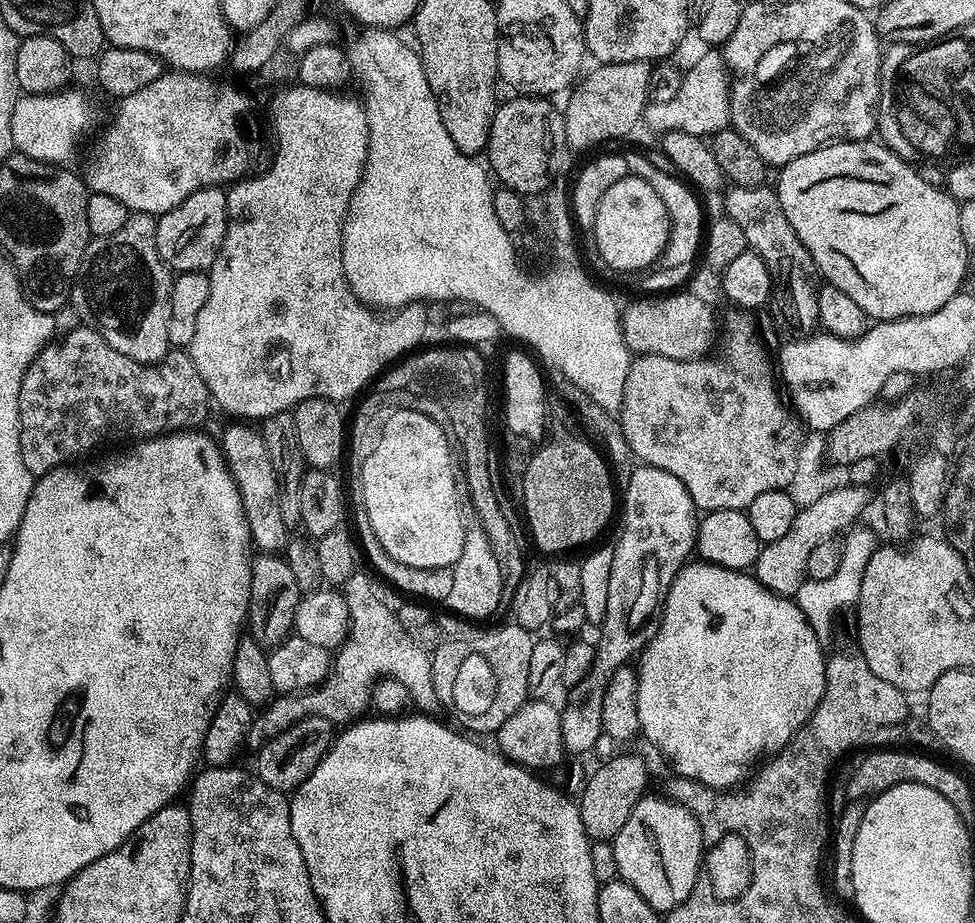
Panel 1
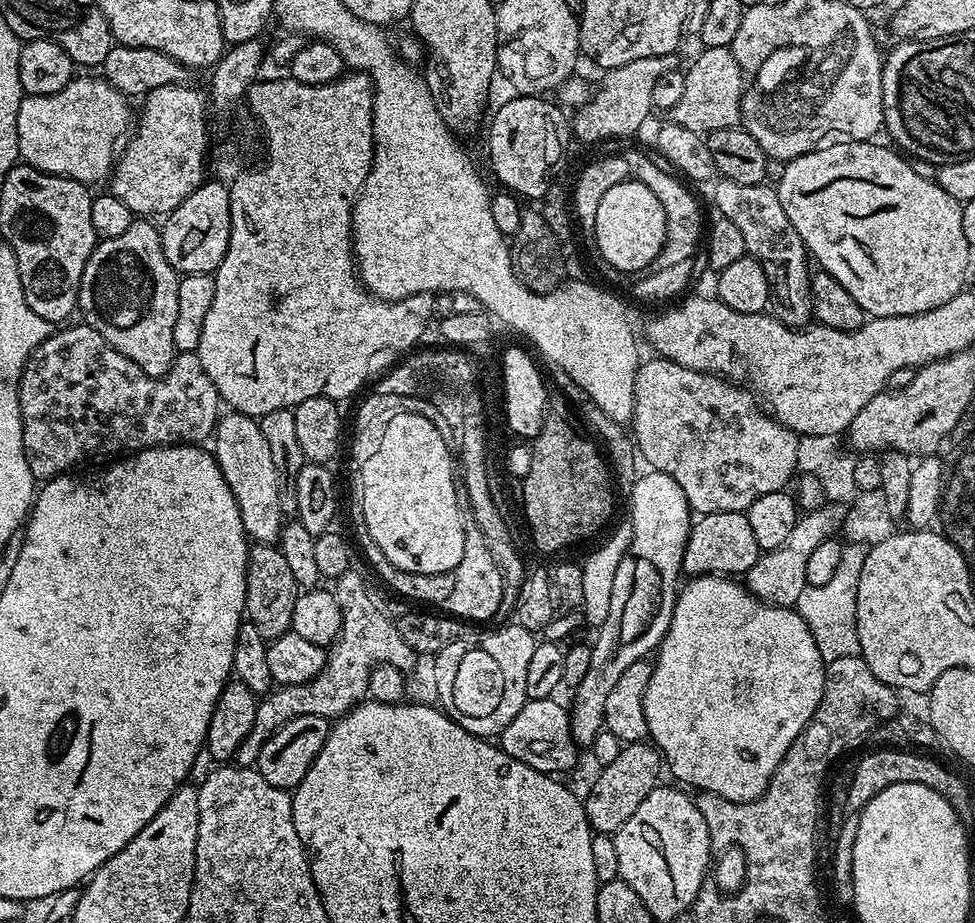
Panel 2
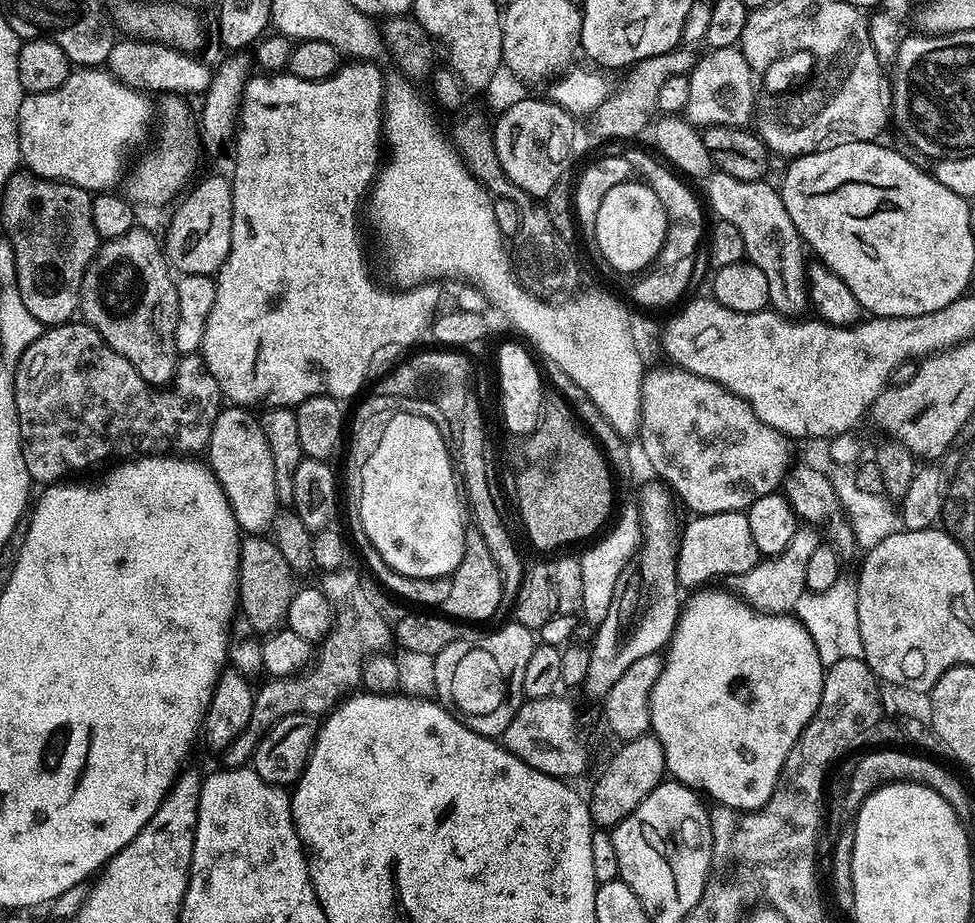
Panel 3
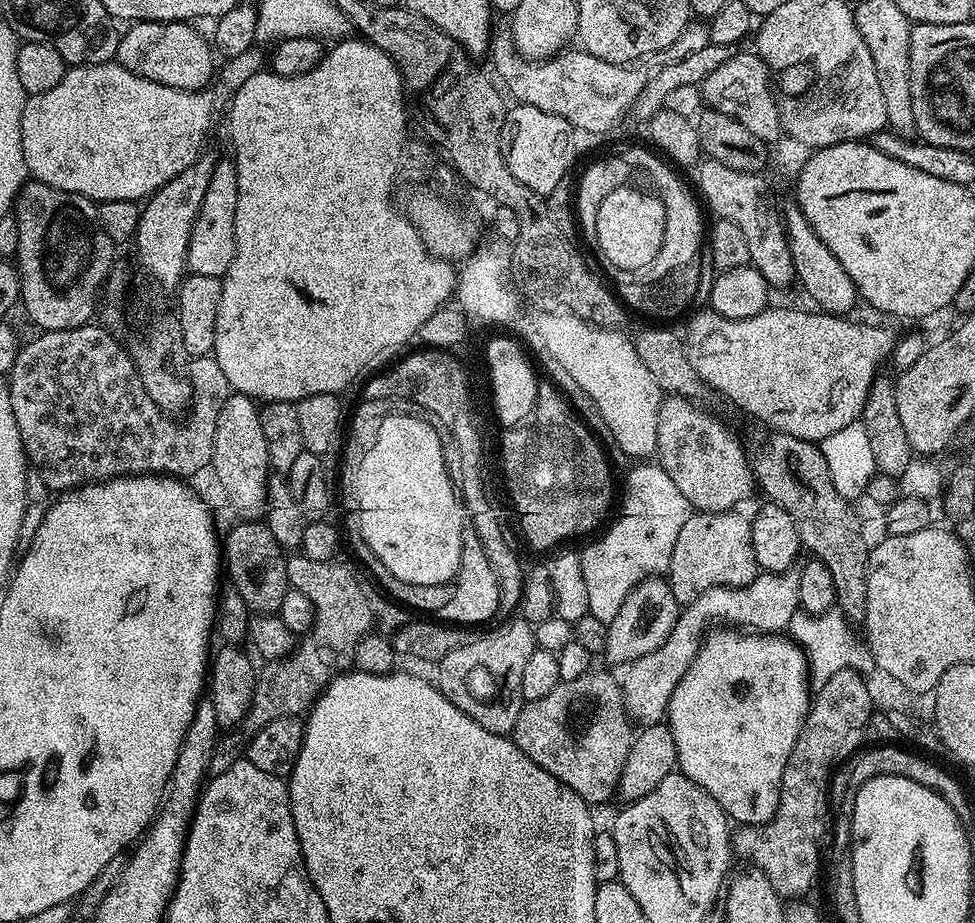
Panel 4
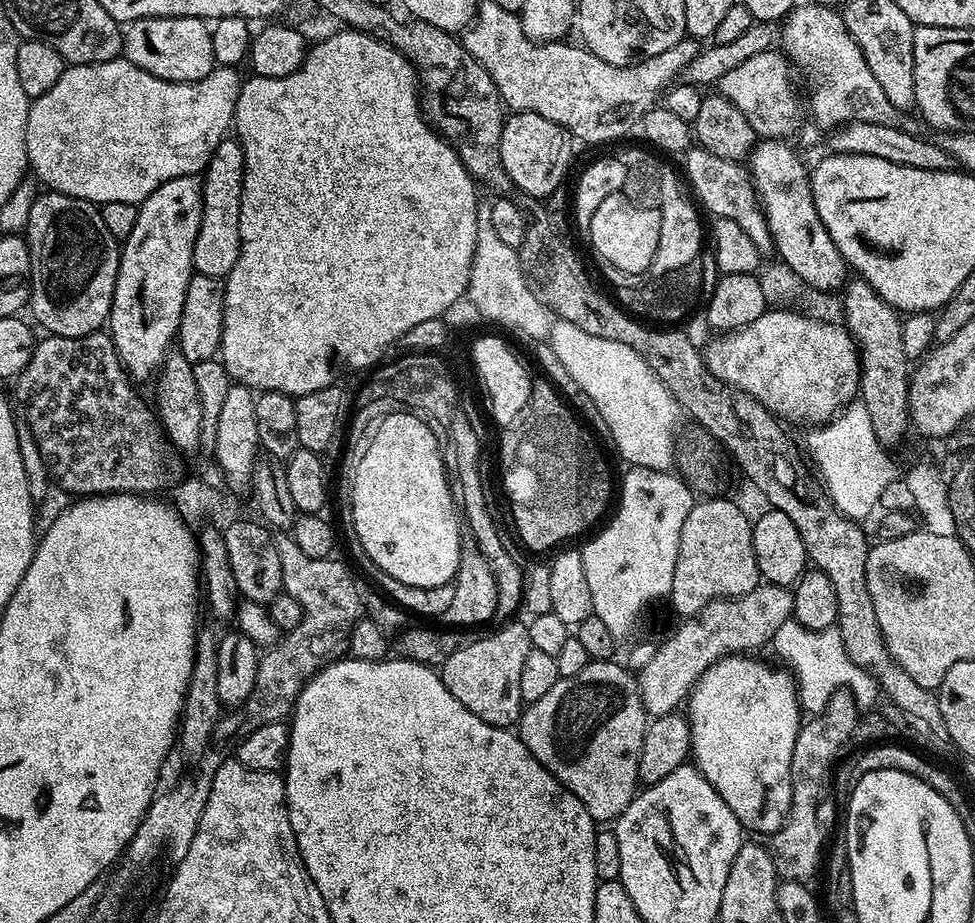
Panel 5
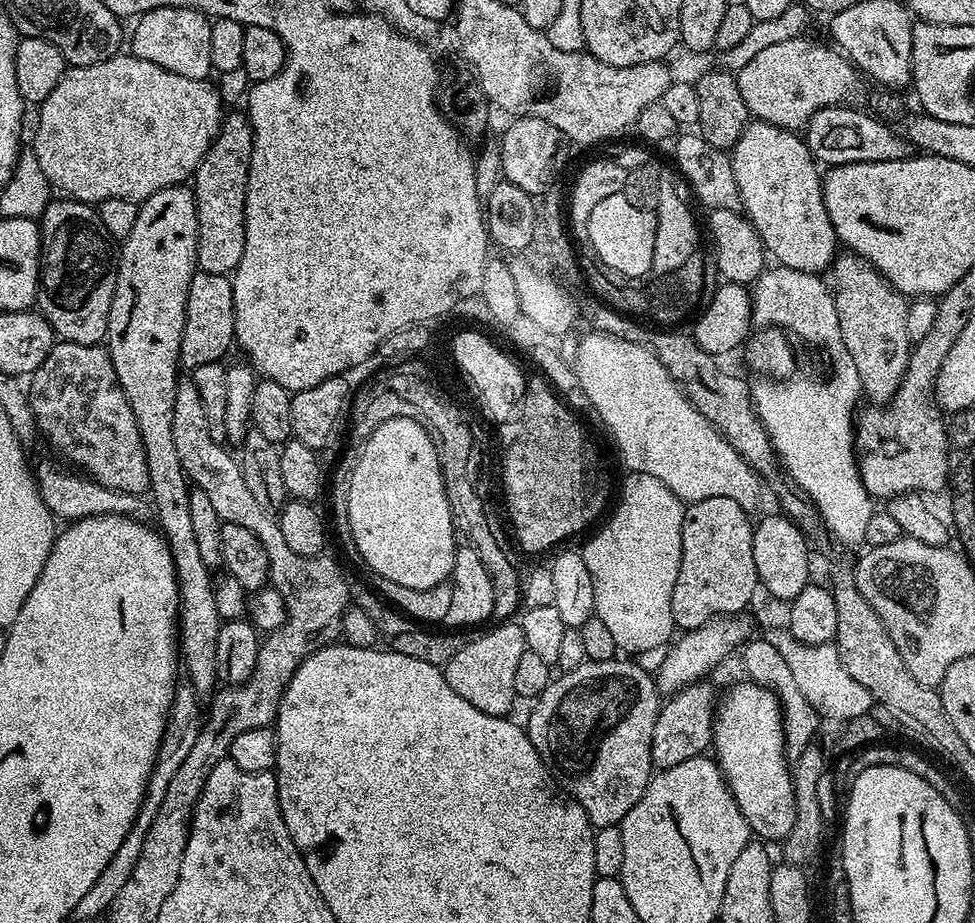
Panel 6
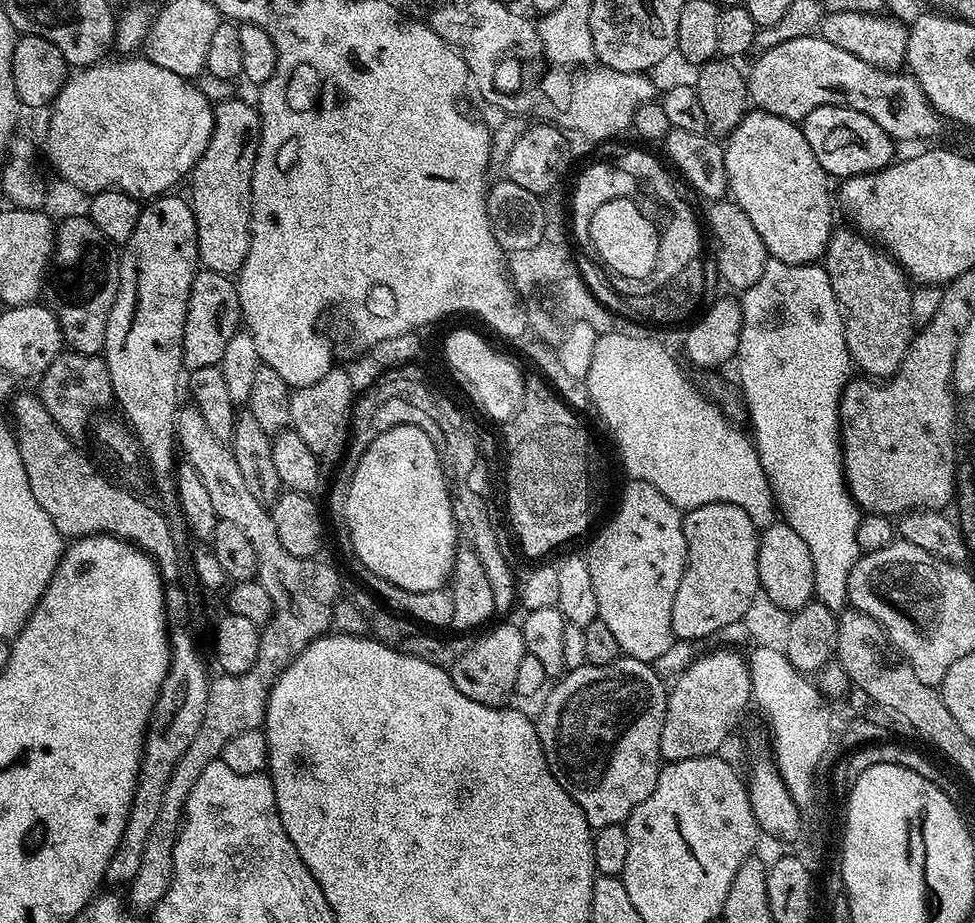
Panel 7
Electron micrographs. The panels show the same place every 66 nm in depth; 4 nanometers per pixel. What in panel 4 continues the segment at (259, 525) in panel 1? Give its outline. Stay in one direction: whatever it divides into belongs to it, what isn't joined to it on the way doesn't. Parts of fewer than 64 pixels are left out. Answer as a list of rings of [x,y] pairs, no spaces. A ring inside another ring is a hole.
[[[229,394],[226,402],[220,405],[218,426],[214,426],[214,454],[211,456],[210,471],[216,475],[220,488],[226,499],[232,503],[232,508],[240,518],[256,518],[263,513],[264,499],[268,493],[268,478],[270,465],[266,454],[266,438],[262,434],[260,408],[257,401],[250,396]]]

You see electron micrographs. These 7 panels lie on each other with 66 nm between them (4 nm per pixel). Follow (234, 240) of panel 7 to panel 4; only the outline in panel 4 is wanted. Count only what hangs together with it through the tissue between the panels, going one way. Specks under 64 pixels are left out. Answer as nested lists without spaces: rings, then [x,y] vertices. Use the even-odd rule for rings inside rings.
[[[221,159],[217,163],[214,174],[210,178],[210,186],[206,186],[206,198],[202,198],[200,209],[196,215],[194,226],[190,230],[188,243],[187,271],[191,274],[206,274],[207,276],[223,276],[230,270],[230,262],[234,262],[236,243],[234,242],[234,210],[238,206],[238,178],[236,166],[231,159]]]

